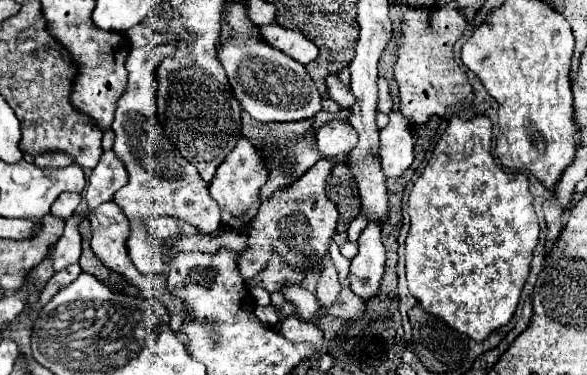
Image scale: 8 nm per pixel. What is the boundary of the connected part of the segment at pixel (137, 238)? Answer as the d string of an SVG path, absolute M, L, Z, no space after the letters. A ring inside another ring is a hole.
M154 46L154 48L132 48L126 58L126 70L130 74L128 88L124 90L124 98L116 108L114 116L114 132L116 142L114 150L118 152L120 160L124 160L128 168L128 184L116 192L114 202L120 204L122 212L130 220L130 240L128 252L132 264L146 276L158 276L164 269L164 252L162 246L151 238L145 228L140 228L140 220L148 216L174 216L192 226L200 228L202 232L212 232L220 228L220 210L218 204L208 194L208 184L202 176L192 168L188 160L184 160L176 148L170 148L164 130L156 118L156 68L166 56L176 52L174 46Z

